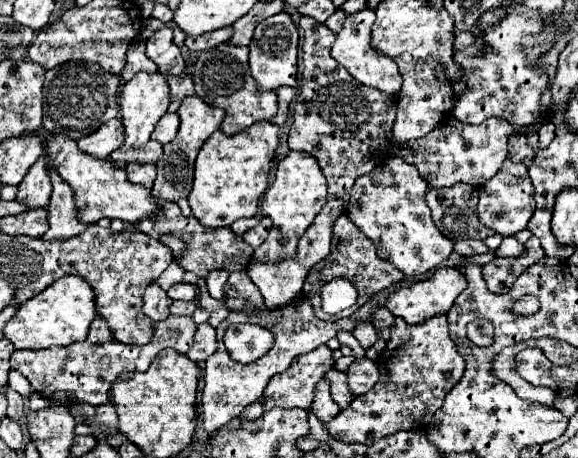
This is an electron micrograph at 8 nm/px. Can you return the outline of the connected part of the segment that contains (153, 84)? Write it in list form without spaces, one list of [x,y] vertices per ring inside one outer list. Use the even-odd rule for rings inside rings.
[[[137,73],[129,83],[125,83],[121,95],[119,95],[119,107],[121,107],[121,121],[125,129],[125,145],[127,147],[143,147],[151,131],[155,129],[157,121],[167,113],[167,81],[163,81],[161,73],[147,75],[147,73]]]

